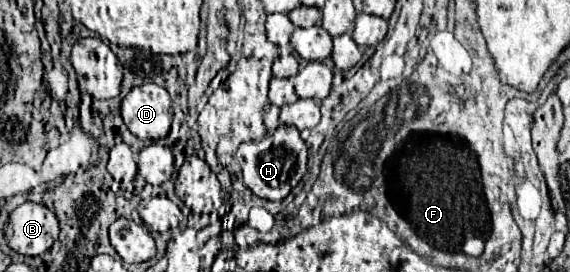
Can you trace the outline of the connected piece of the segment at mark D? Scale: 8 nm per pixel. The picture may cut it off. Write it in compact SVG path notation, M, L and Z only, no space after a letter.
M155 83L133 87L121 101L121 117L135 137L143 141L163 139L173 119L171 97L165 87Z

